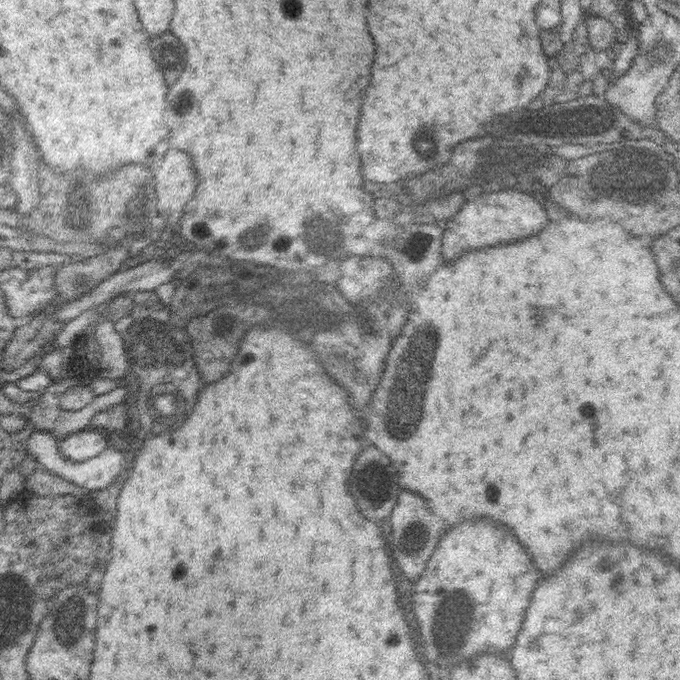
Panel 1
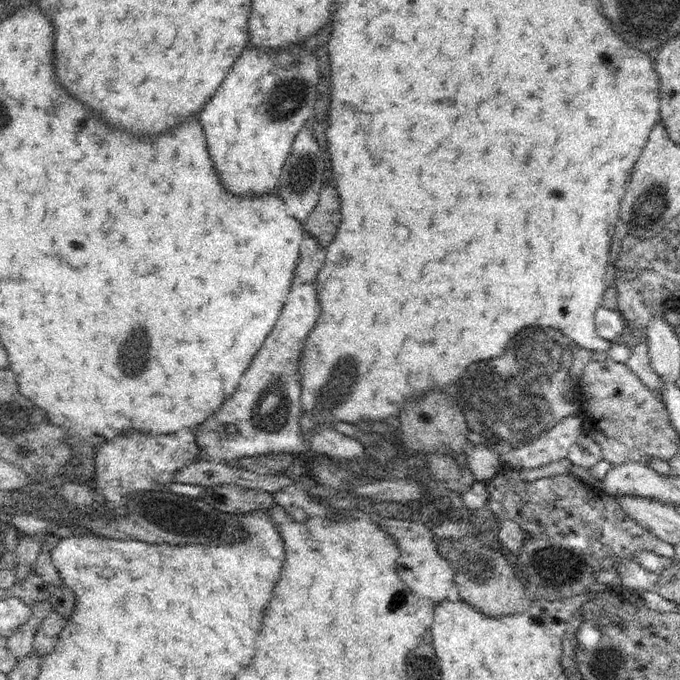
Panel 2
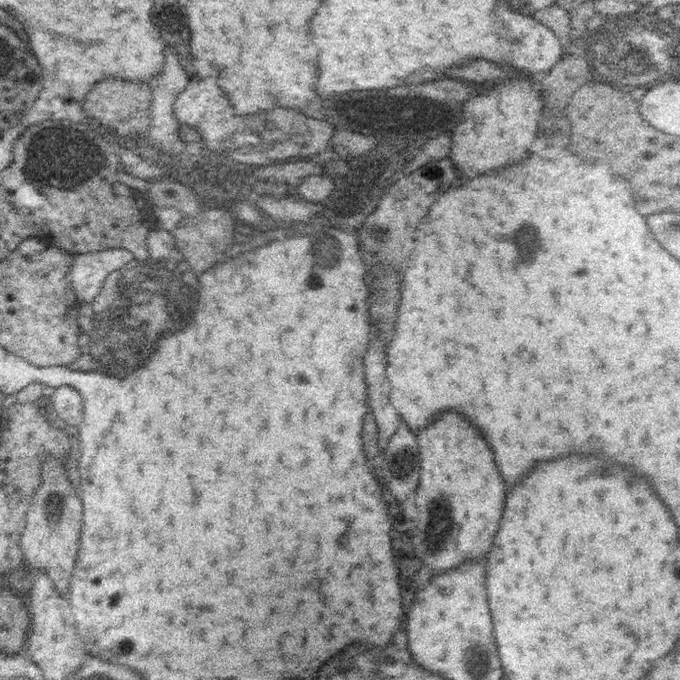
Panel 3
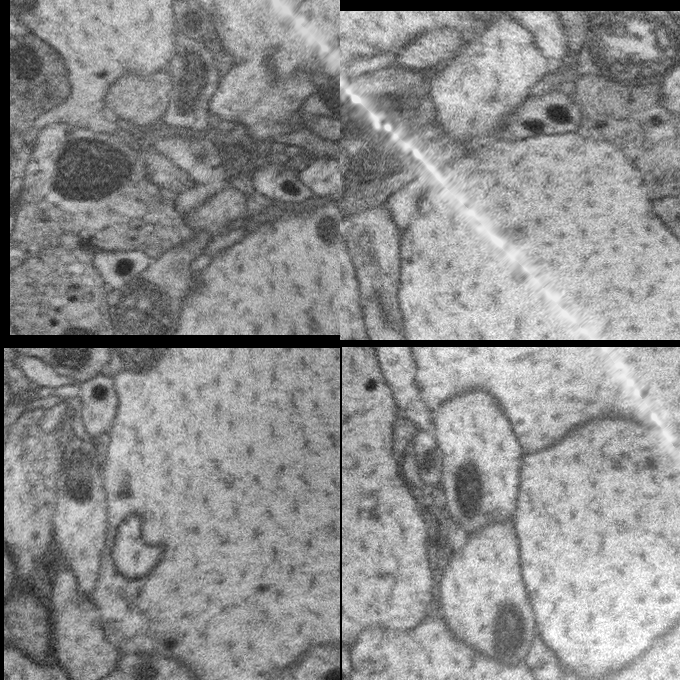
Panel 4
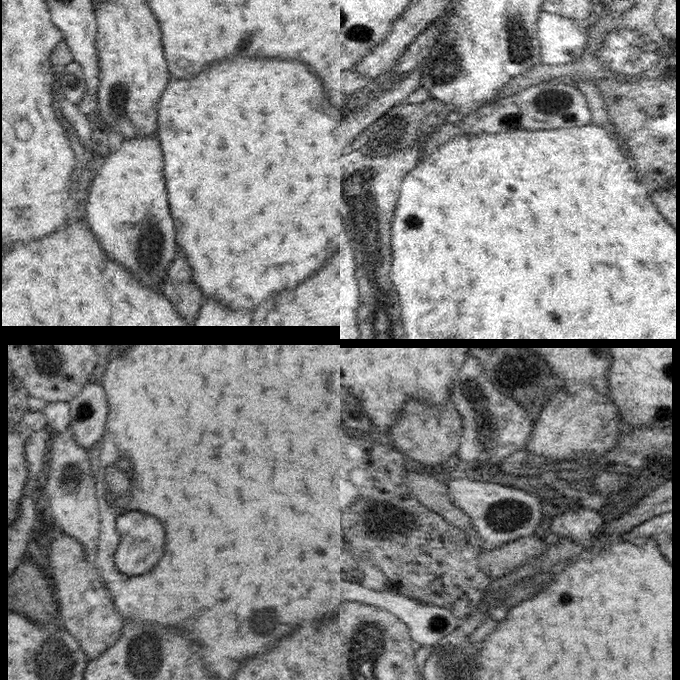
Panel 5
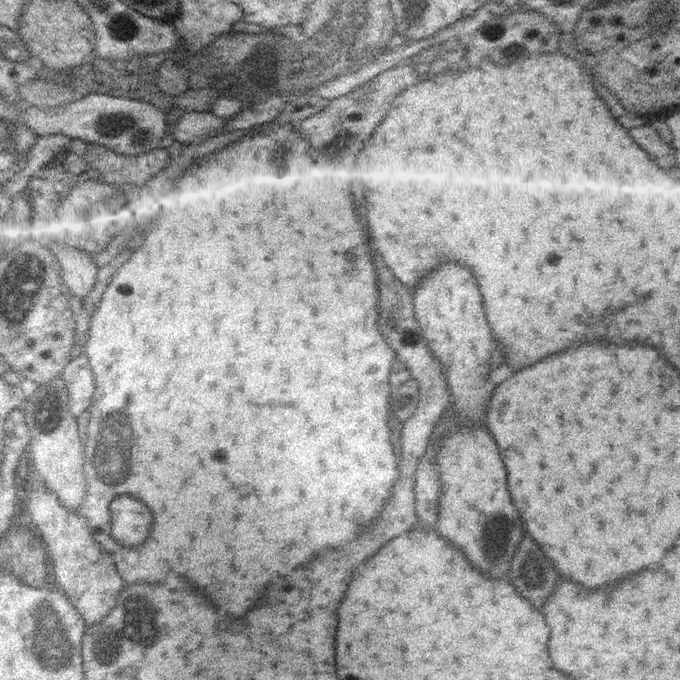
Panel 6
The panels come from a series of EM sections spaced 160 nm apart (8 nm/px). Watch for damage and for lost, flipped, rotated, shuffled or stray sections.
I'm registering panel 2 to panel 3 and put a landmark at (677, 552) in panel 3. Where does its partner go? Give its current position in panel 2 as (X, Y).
(46, 41)

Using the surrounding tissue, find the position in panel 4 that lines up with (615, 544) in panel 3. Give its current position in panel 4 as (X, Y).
(638, 520)

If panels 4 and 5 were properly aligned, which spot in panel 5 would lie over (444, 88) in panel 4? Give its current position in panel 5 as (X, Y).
(438, 93)

